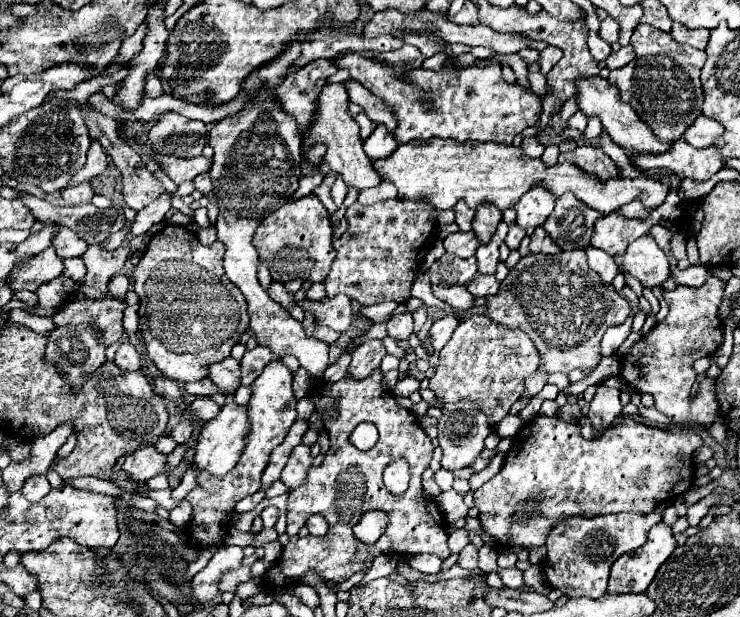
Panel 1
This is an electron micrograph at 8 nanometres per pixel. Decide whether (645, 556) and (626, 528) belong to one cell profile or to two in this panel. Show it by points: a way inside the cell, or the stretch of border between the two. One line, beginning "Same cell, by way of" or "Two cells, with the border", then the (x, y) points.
Two cells, with the border (607, 594), (612, 565), (622, 555), (637, 551), (640, 547), (643, 547), (643, 544), (647, 541), (650, 529), (663, 521)

